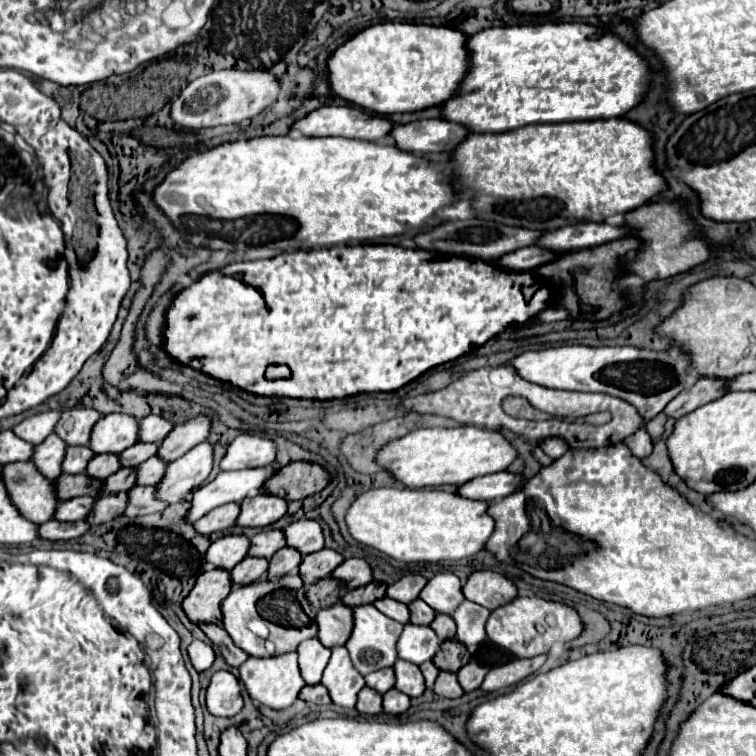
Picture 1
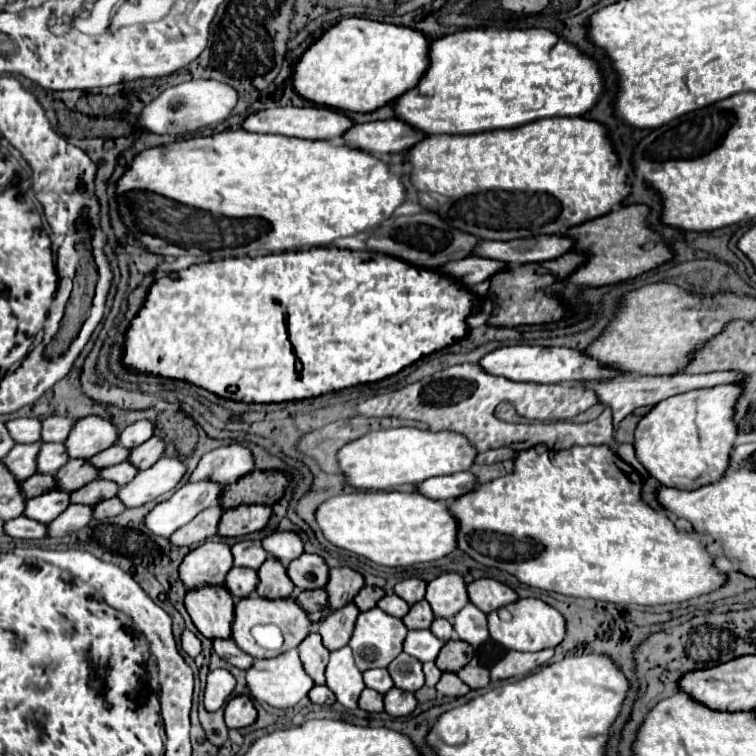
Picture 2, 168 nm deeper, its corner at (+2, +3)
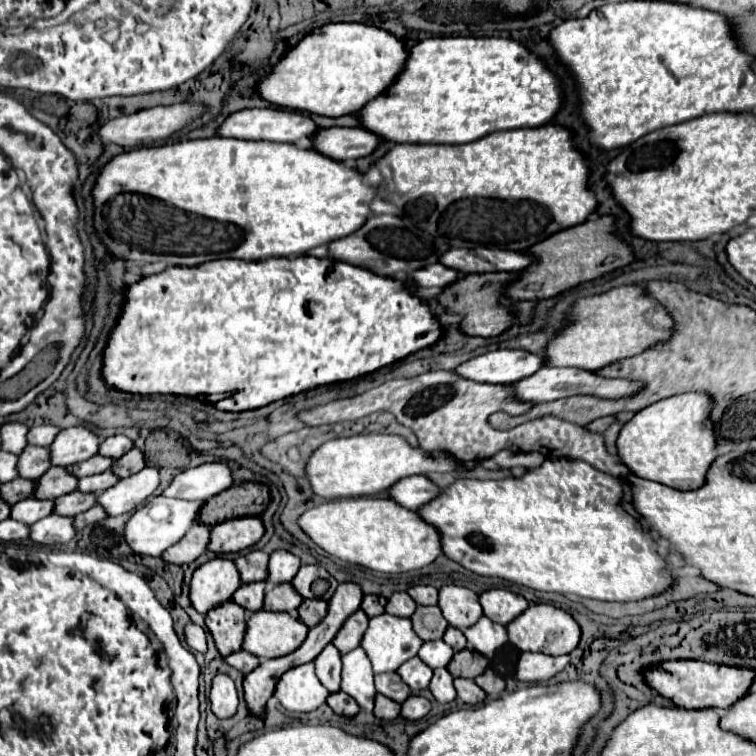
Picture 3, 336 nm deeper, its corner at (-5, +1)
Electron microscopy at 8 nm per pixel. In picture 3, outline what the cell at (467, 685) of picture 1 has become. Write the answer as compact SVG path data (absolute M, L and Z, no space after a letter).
M487 670L485 674L481 674L479 678L475 678L475 682L477 682L479 688L483 688L491 696L493 694L501 694L505 690L505 680L499 678L493 670Z

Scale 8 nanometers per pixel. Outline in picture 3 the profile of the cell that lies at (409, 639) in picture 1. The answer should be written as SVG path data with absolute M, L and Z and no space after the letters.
M435 640L435 642L425 642L419 650L419 658L429 664L431 668L445 668L451 658L453 658L453 648L447 646L443 640Z

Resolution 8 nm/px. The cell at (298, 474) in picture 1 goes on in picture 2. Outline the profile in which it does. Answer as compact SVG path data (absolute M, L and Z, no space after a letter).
M254 470L248 476L242 476L236 484L224 488L222 506L234 508L240 504L266 504L272 506L284 496L284 490L290 482L286 472L278 470Z

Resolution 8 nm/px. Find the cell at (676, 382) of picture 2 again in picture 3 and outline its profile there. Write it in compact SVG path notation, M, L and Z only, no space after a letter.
M543 366L541 370L537 370L531 378L523 378L513 386L513 396L521 402L551 402L551 400L559 400L559 398L567 398L567 396L575 396L575 394L595 394L599 398L621 398L621 396L631 396L635 392L641 390L639 382L629 382L629 380L605 380L599 378L593 372L587 370L579 370L579 368L551 368L551 366Z

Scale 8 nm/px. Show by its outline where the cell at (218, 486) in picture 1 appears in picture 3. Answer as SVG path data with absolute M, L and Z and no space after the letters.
M155 496L145 506L135 510L131 518L125 522L125 542L129 548L143 556L161 556L163 550L179 542L191 524L197 522L197 514L201 510L199 502L187 502L187 500L175 500L175 498L163 498Z

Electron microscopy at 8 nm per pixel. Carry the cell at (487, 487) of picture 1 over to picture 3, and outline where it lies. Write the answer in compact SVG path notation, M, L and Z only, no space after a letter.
M413 474L395 482L387 492L389 492L389 498L399 506L407 510L417 510L419 506L435 498L441 492L441 488L437 488L429 478L421 474Z

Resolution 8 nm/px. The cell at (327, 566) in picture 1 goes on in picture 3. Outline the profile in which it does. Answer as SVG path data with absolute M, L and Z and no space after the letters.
M301 566L299 572L295 574L295 578L291 580L291 586L295 588L295 592L303 598L313 598L313 592L311 592L311 584L313 580L319 578L319 566Z

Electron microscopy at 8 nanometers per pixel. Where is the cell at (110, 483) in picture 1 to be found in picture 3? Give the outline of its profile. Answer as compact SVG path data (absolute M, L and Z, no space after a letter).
M71 492L67 496L59 496L55 498L55 510L53 514L59 514L59 516L77 516L81 514L83 510L89 510L93 504L95 504L95 494L79 494L79 492Z

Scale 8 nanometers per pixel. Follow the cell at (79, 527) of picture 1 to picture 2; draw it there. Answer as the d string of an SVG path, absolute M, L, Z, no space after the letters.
M20 516L6 522L6 534L14 538L44 538L48 536L48 524Z

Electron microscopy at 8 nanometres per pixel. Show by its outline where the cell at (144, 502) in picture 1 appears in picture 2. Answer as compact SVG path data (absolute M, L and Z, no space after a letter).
M118 498L104 500L104 502L100 502L100 504L94 506L94 518L96 518L96 520L110 518L110 516L116 516L116 514L120 514L120 512L124 512L124 510L126 510L126 506L124 506L122 500L118 500Z

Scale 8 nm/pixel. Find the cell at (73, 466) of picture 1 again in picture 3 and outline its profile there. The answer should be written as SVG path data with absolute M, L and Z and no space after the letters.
M27 446L17 460L17 472L19 478L35 480L39 474L43 474L51 464L47 462L47 448L41 446Z

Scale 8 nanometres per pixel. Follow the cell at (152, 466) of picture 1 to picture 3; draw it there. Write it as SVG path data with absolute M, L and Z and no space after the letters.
M109 470L103 474L95 474L95 476L85 476L77 482L77 490L79 492L93 492L93 494L101 494L103 490L115 486L115 474L111 474Z

